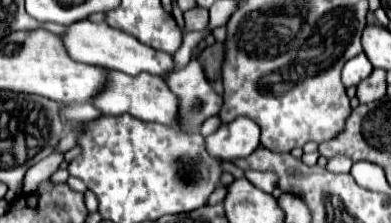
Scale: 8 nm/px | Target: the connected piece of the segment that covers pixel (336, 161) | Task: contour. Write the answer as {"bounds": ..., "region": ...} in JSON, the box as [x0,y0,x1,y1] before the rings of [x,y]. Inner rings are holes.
{"bounds":[327,156,353,172],"region":[[[333,156],[329,160],[327,168],[333,170],[333,172],[349,172],[351,170],[351,164],[353,164],[353,160],[349,160],[347,156]]]}

